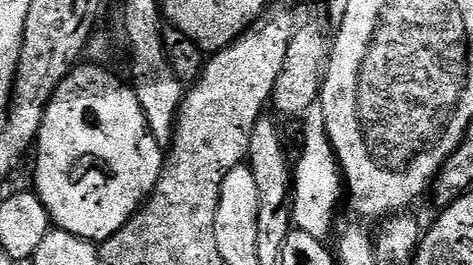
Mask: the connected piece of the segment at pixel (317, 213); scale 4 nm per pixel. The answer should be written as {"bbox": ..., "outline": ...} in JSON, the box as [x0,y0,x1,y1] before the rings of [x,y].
{"bbox":[292,135,345,240],"outline":[[[324,135],[311,137],[298,164],[293,170],[292,221],[298,231],[313,234],[325,240],[333,226],[335,212],[341,196],[345,194],[345,181],[338,156],[331,141]]]}

